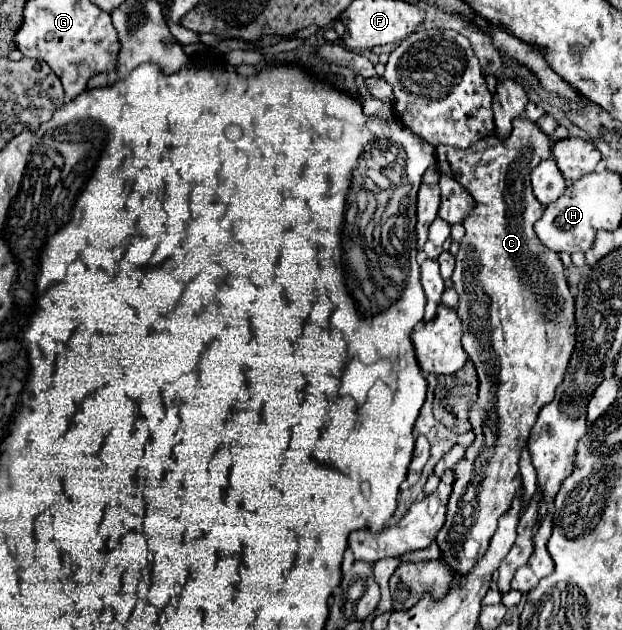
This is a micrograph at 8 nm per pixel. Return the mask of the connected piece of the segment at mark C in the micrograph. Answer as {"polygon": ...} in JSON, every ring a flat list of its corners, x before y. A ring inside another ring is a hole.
{"polygon":[[515,117,513,119,513,129,511,133,505,137,505,139,499,139,495,133,489,133,487,137,483,137,483,141,477,141,475,145,467,147,467,149,455,149,455,147,447,147,445,149,445,155,447,155,447,163,449,163,449,173,467,189,467,193,473,197,475,205,469,212,467,218,463,221,463,227,465,227,465,237,461,239,459,243,459,251,455,255,455,271,453,271,453,287,455,291,459,293,459,305,457,305,457,315,461,319,461,325,463,325,463,349,469,357,469,361,475,365,475,371,477,371,477,379,479,379,479,399,477,403,471,407,469,411,469,423,473,427,473,433,475,433,475,441,467,447,463,459,453,467,455,469,455,483,453,483,453,493,451,493,451,499,449,499,449,509,447,509,447,521,445,525,441,527,441,531,437,533,437,543,441,547,441,553,443,553,443,559,447,561,447,565,455,571,455,575,465,575,475,563,477,559,487,551,489,547,489,541,491,541,491,535,495,533,497,529,497,521,499,517,511,507,511,501,521,485,521,473,519,473,519,455,521,455,521,449,527,445,527,439,529,439,529,431,531,427,535,425,537,421,537,415,539,415,539,409,551,401,551,397,555,395,555,387,559,385,559,381,563,381,563,373,567,369,567,361,571,359,571,353,573,353,573,347,575,347,575,299,567,287,567,279,565,279,565,267,561,265,561,259,555,251,547,249,545,245,541,245,541,241,535,237,535,231,533,231,533,223,541,217,543,213,543,207,539,205,539,201,535,201,535,195,531,193,531,181,529,181,529,173,545,159,551,159,551,139,539,129,537,123,529,121,527,117]]}

